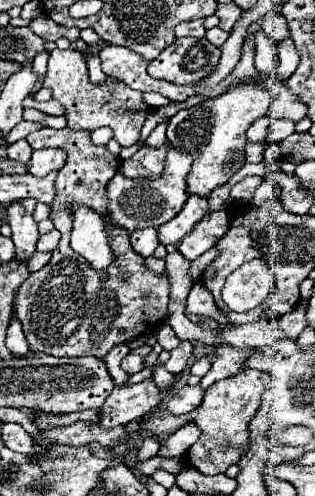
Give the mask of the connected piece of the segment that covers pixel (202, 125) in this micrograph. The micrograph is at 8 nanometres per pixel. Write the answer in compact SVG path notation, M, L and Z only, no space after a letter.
M239 81L217 97L205 99L189 109L181 109L169 119L167 141L193 157L193 169L187 177L189 193L207 197L215 187L229 181L229 177L245 165L245 131L249 125L267 113L277 91L263 81Z

